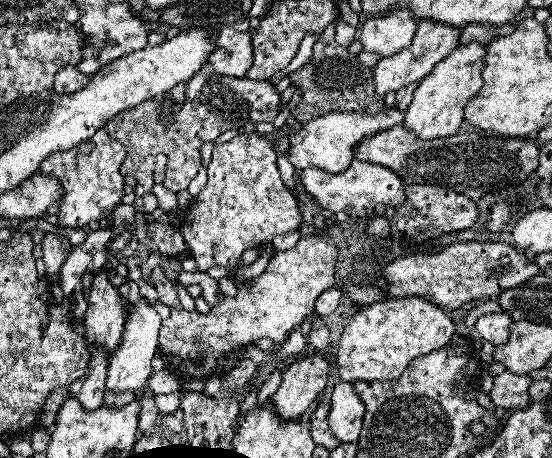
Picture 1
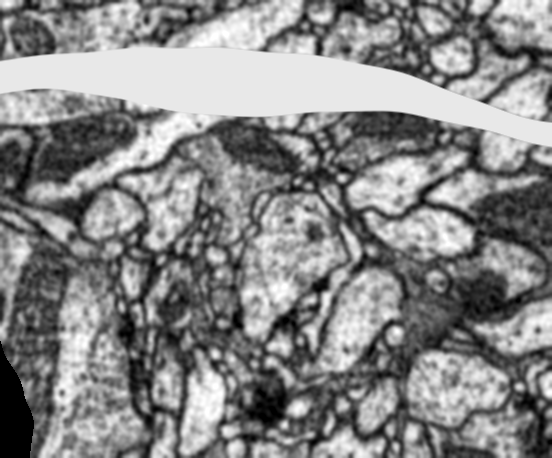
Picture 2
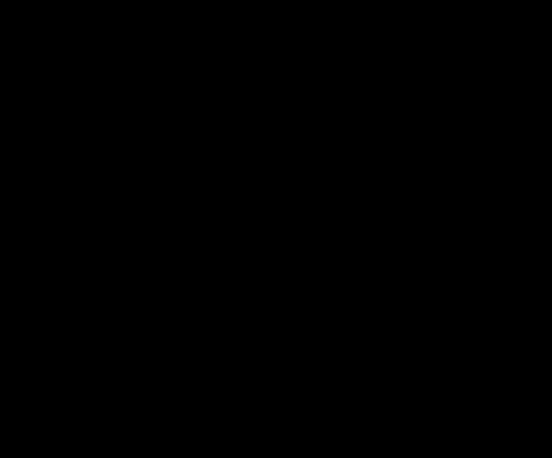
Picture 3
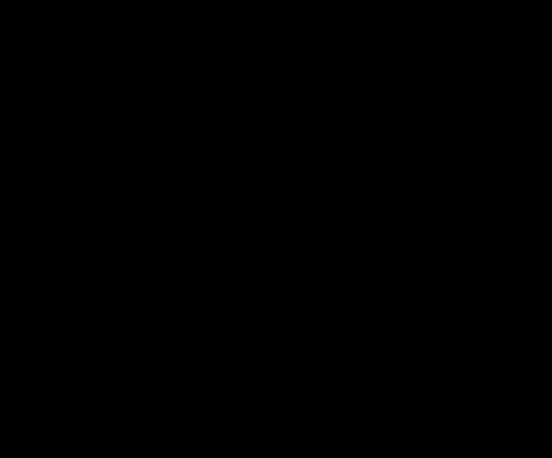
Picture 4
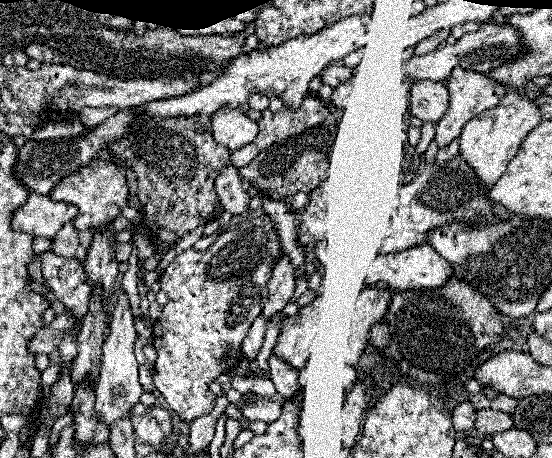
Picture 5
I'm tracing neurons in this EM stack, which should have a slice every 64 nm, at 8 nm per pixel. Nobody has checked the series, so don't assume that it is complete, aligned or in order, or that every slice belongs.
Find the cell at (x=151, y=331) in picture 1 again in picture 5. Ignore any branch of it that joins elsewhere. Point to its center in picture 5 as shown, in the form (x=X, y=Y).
(x=119, y=390)

